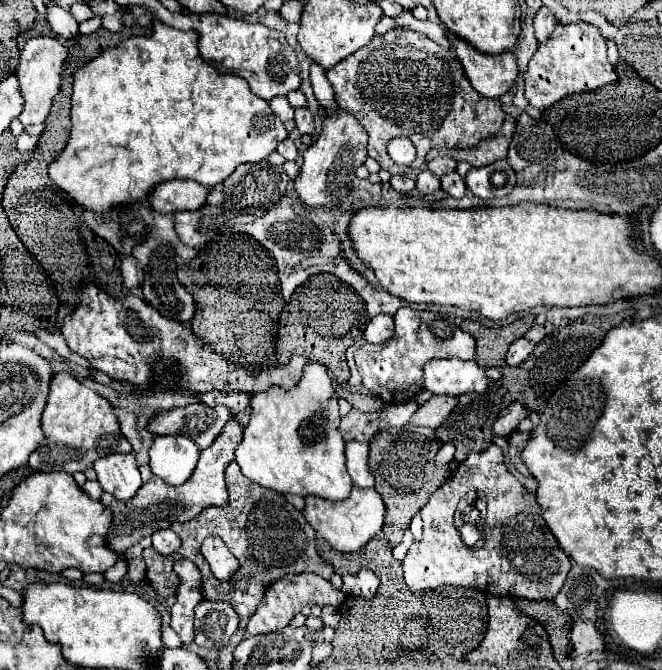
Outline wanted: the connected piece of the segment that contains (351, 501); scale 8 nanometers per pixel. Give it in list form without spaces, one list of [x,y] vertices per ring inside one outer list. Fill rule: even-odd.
[[[353,488],[349,498],[343,502],[329,502],[317,496],[307,496],[305,498],[305,510],[303,510],[305,520],[311,524],[311,528],[327,540],[333,548],[341,552],[355,552],[361,546],[365,546],[371,538],[379,534],[383,528],[383,516],[385,516],[385,504],[381,496],[375,492],[375,488]]]

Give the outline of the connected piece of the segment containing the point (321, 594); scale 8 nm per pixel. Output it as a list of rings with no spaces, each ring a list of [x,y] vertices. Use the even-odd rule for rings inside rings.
[[[287,574],[285,578],[273,582],[267,592],[263,602],[259,604],[257,612],[251,616],[247,630],[251,634],[267,634],[267,632],[281,632],[285,626],[291,624],[291,620],[295,618],[295,614],[301,612],[301,608],[305,608],[307,604],[315,604],[323,607],[325,605],[332,605],[339,607],[346,596],[341,591],[333,588],[329,580],[317,576],[317,574]]]

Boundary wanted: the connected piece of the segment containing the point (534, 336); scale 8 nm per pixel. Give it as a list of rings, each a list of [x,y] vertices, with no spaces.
[[[545,322],[543,326],[531,326],[529,330],[527,330],[527,334],[525,334],[525,338],[527,340],[531,340],[531,342],[541,342],[545,336],[549,336],[553,332],[553,326],[549,324],[549,322]]]

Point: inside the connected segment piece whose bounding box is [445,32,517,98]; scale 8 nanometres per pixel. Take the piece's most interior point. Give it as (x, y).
(491, 76)

